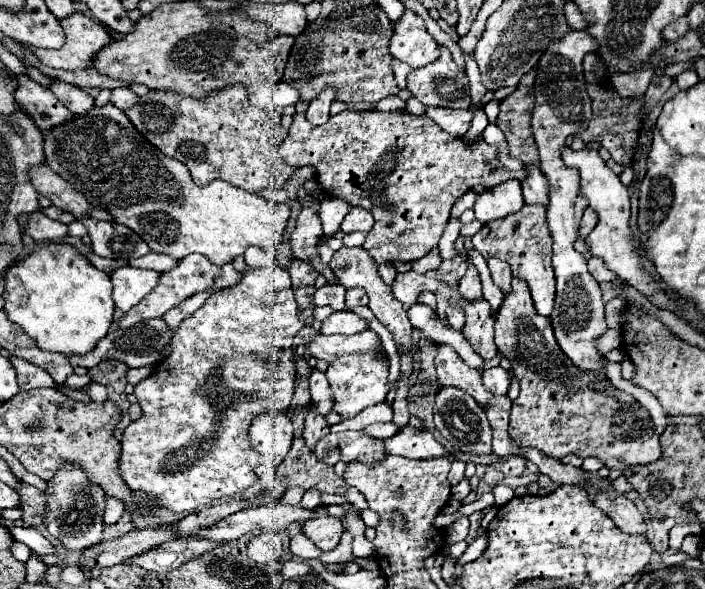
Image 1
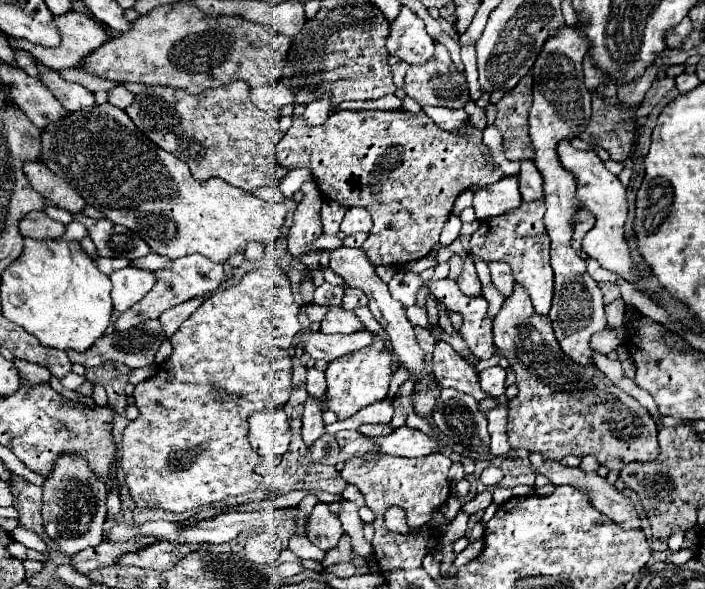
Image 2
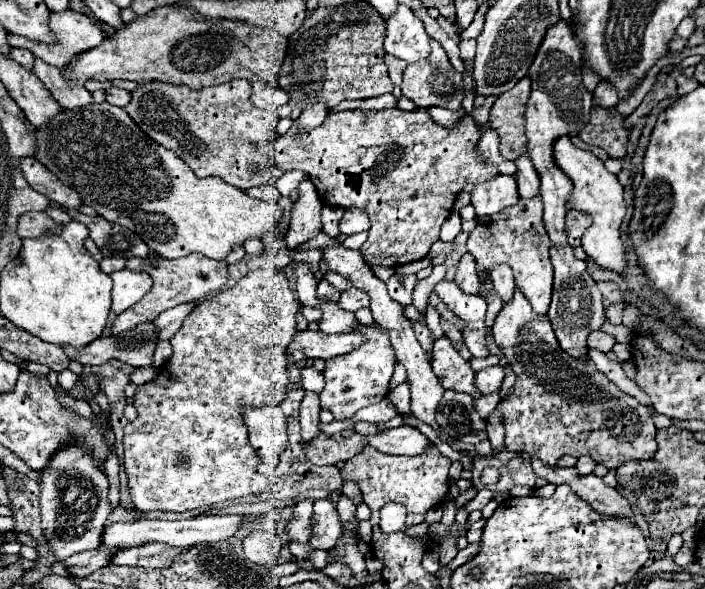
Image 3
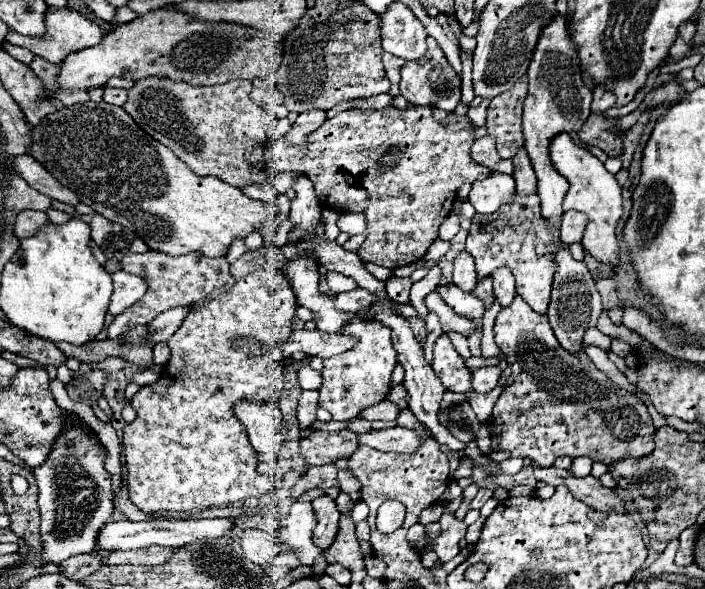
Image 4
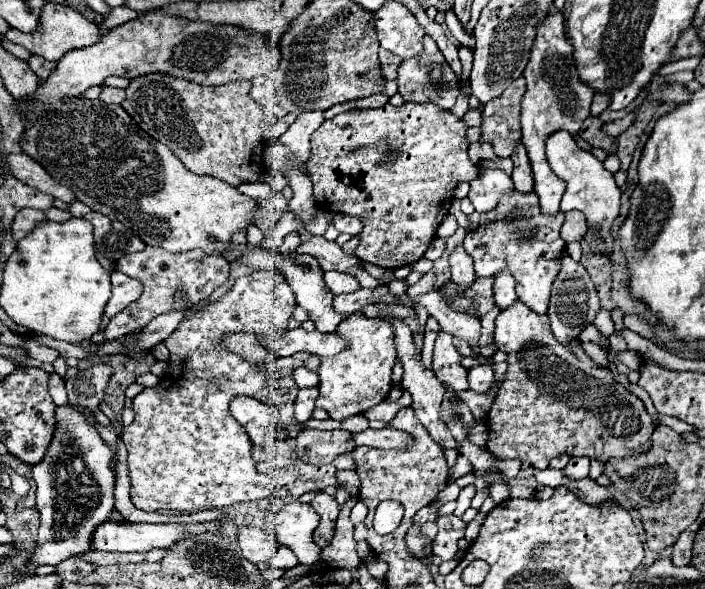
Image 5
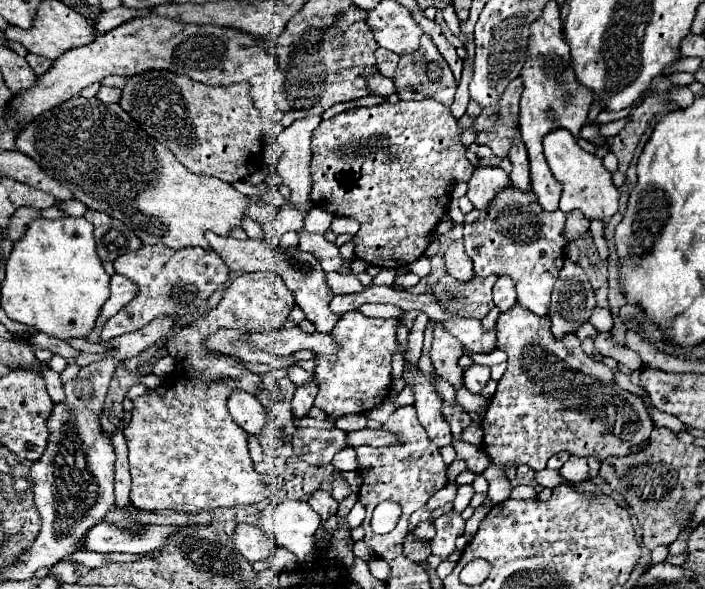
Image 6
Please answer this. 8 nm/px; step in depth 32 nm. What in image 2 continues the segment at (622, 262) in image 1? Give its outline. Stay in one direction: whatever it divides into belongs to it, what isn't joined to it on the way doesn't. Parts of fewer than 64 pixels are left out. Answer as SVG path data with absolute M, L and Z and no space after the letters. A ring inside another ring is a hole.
M564 140L564 142L560 142L558 156L560 156L560 162L564 164L564 168L568 168L578 178L576 198L582 202L582 208L588 208L596 216L594 228L582 240L584 252L590 258L596 258L602 264L602 268L616 272L618 276L622 276L628 282L638 282L640 276L634 270L634 260L632 260L630 246L626 240L626 230L624 230L624 224L628 218L626 188L622 186L622 182L618 180L616 174L606 170L604 162L598 158L598 154L594 150L576 150L570 146L568 140Z

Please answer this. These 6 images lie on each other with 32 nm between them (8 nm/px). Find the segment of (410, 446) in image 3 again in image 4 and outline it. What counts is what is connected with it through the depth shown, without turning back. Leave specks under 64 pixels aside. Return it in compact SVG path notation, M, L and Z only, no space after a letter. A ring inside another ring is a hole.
M386 428L386 430L374 430L368 434L360 434L360 444L372 446L380 452L400 452L400 454L414 454L422 438L408 428Z

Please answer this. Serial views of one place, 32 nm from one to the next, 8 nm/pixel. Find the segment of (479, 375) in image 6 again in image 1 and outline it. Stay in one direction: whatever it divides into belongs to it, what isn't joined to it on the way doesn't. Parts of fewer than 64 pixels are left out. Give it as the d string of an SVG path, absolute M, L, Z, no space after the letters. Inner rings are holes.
M502 366L484 370L482 372L482 380L484 380L484 386L492 394L508 394L508 390L510 390L510 374Z

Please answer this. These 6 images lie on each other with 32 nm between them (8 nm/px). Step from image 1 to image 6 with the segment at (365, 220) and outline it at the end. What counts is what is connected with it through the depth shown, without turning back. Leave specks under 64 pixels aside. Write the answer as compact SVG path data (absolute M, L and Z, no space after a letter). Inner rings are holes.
M338 216L338 218L334 218L334 222L332 222L332 230L338 232L338 234L352 234L352 236L354 236L354 234L360 230L360 224L358 224L358 220L354 220L354 218Z

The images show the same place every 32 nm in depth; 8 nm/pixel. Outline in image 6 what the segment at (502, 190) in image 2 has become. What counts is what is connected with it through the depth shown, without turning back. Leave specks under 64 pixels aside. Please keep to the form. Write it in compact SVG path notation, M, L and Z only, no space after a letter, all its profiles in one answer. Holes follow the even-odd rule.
M476 168L472 180L468 182L466 196L470 198L474 208L484 210L492 206L492 200L508 186L512 186L512 182L502 168Z

